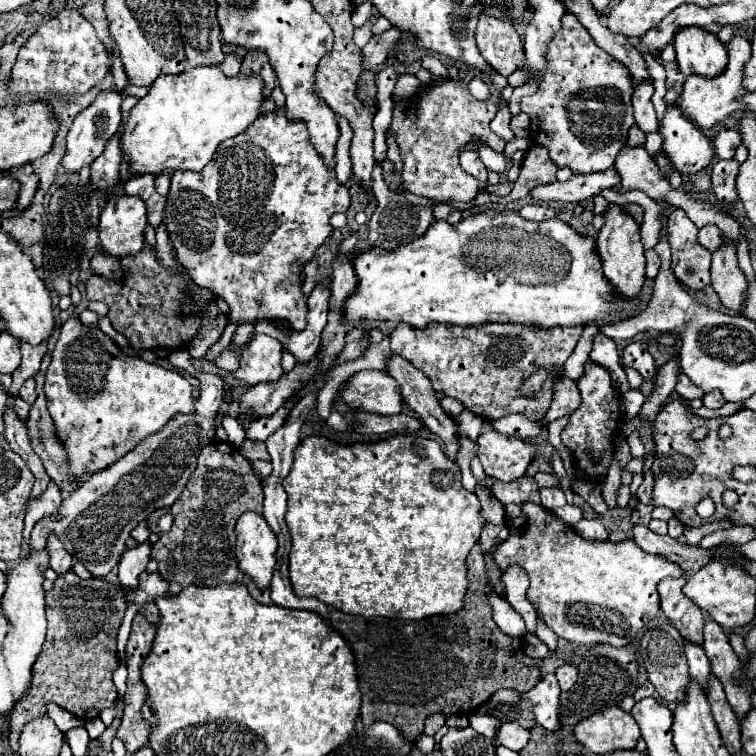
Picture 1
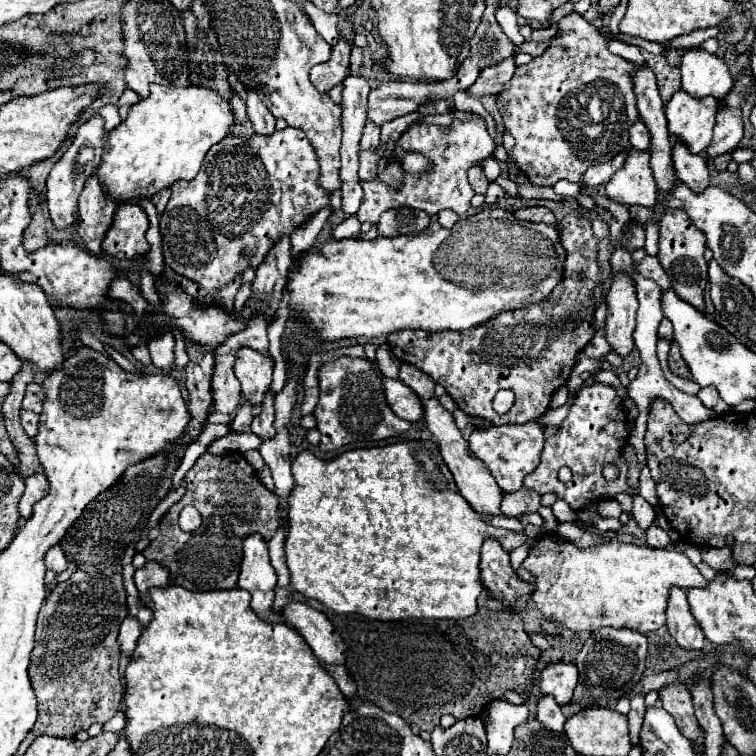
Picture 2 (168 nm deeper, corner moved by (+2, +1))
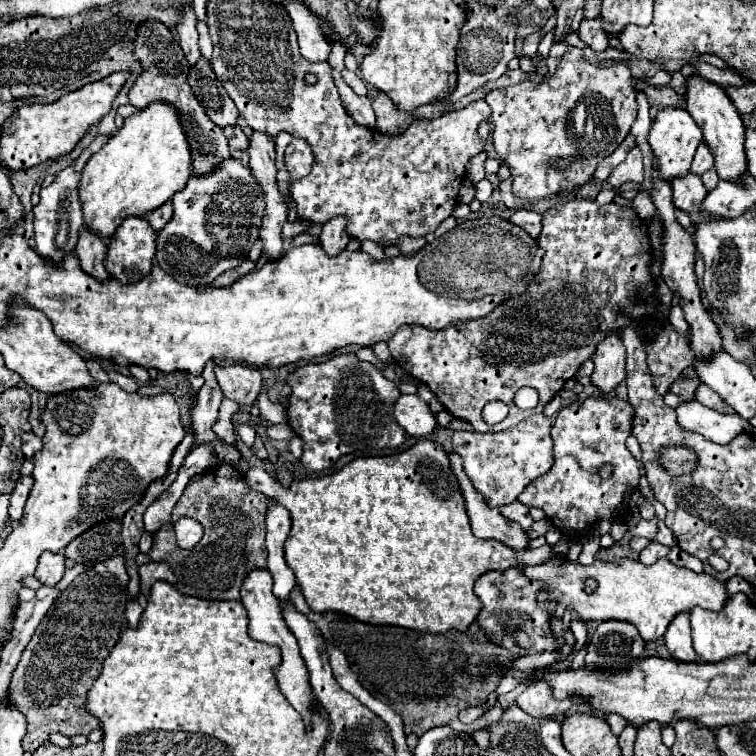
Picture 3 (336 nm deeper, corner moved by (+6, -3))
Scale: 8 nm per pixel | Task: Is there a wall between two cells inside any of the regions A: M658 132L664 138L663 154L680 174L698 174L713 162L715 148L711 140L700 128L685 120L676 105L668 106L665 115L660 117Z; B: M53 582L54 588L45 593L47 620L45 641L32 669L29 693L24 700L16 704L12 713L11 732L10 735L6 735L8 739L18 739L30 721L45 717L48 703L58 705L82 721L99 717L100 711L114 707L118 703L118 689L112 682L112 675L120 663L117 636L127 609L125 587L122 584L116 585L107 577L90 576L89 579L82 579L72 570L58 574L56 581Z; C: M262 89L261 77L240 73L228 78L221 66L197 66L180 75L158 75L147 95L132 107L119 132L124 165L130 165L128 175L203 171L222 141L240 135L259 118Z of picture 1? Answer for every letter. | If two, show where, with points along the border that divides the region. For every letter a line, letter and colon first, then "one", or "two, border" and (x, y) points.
A: one
B: one
C: one

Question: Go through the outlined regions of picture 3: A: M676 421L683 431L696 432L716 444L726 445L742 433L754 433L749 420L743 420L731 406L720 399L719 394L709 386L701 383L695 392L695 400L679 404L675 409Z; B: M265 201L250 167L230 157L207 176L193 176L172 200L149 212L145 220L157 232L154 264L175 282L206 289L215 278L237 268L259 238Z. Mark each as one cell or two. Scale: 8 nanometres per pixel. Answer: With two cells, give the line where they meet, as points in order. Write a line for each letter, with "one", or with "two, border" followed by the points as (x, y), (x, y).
A: two, border (695, 399), (707, 407), (722, 413), (734, 413)
B: two, border (171, 200), (172, 214), (157, 232)

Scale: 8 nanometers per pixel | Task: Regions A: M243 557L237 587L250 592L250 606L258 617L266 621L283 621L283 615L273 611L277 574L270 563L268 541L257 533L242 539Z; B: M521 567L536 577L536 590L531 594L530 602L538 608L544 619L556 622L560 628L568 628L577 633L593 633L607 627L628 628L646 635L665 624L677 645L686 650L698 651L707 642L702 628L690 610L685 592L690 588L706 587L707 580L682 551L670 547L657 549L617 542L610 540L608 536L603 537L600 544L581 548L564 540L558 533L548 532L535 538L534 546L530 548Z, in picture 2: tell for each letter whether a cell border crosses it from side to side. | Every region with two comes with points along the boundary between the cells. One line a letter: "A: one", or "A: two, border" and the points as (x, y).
A: one
B: two, border (684, 591), (679, 586), (672, 586), (668, 590), (664, 612), (665, 623)

